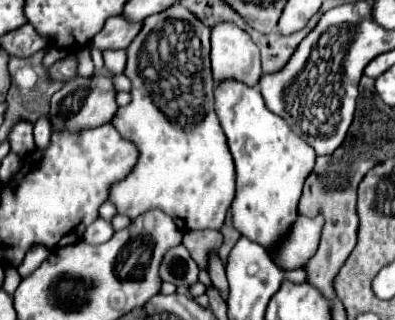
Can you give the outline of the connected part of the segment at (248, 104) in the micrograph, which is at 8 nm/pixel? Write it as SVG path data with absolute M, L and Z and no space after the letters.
M234 79L216 83L214 109L236 165L236 197L230 205L232 225L240 235L272 249L298 215L298 199L317 155L304 139L290 131L282 117L268 111L258 87L246 87L234 83Z

